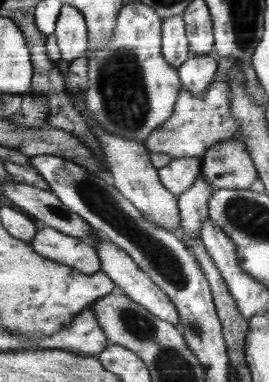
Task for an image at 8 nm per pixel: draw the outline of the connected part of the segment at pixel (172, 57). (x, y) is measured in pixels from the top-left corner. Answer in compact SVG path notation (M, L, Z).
M181 16L163 19L162 53L176 68L192 57L190 41L186 35L186 23Z

